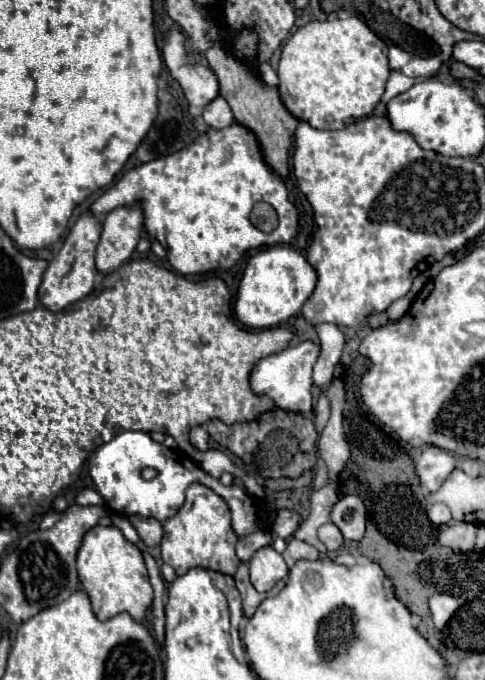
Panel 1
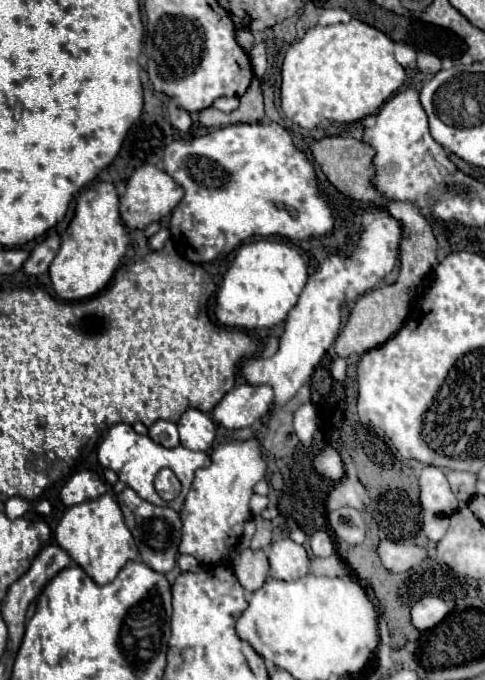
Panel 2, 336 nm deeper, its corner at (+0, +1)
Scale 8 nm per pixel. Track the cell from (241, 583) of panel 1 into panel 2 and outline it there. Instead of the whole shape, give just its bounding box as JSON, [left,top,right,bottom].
[232,549,268,591]

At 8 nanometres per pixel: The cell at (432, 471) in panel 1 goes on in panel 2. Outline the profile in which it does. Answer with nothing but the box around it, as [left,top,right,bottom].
[420,467,462,515]

